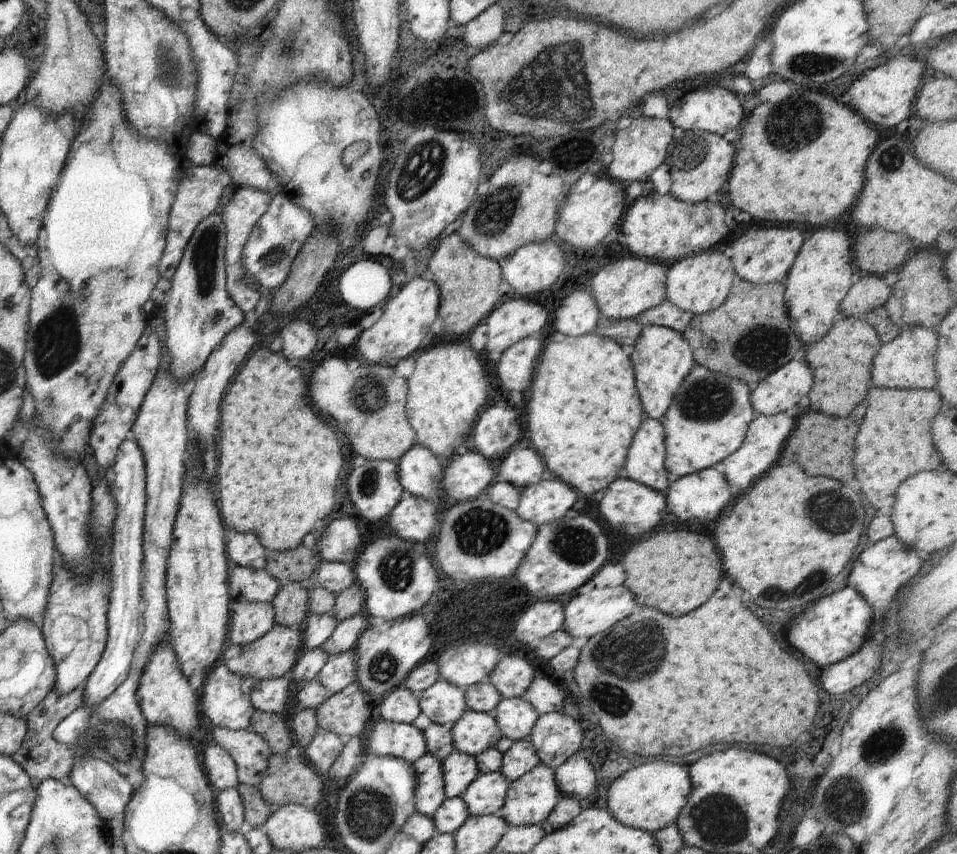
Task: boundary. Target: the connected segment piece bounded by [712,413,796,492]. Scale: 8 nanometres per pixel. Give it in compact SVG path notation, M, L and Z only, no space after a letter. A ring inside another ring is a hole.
M787 413L757 414L749 424L742 446L722 462L716 463L712 468L721 472L732 486L736 486L741 492L745 492L754 482L766 475L767 470L780 463L781 452L788 436L794 430L795 421L796 419L788 416Z

